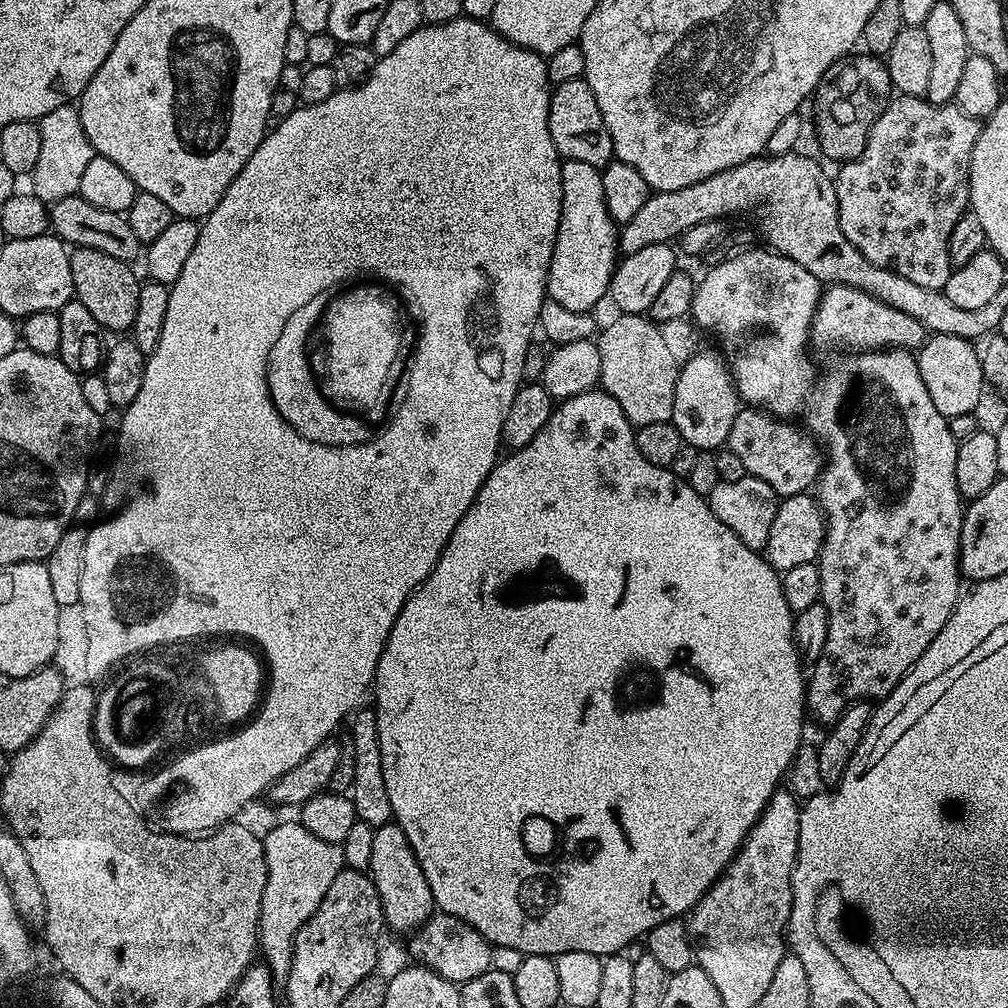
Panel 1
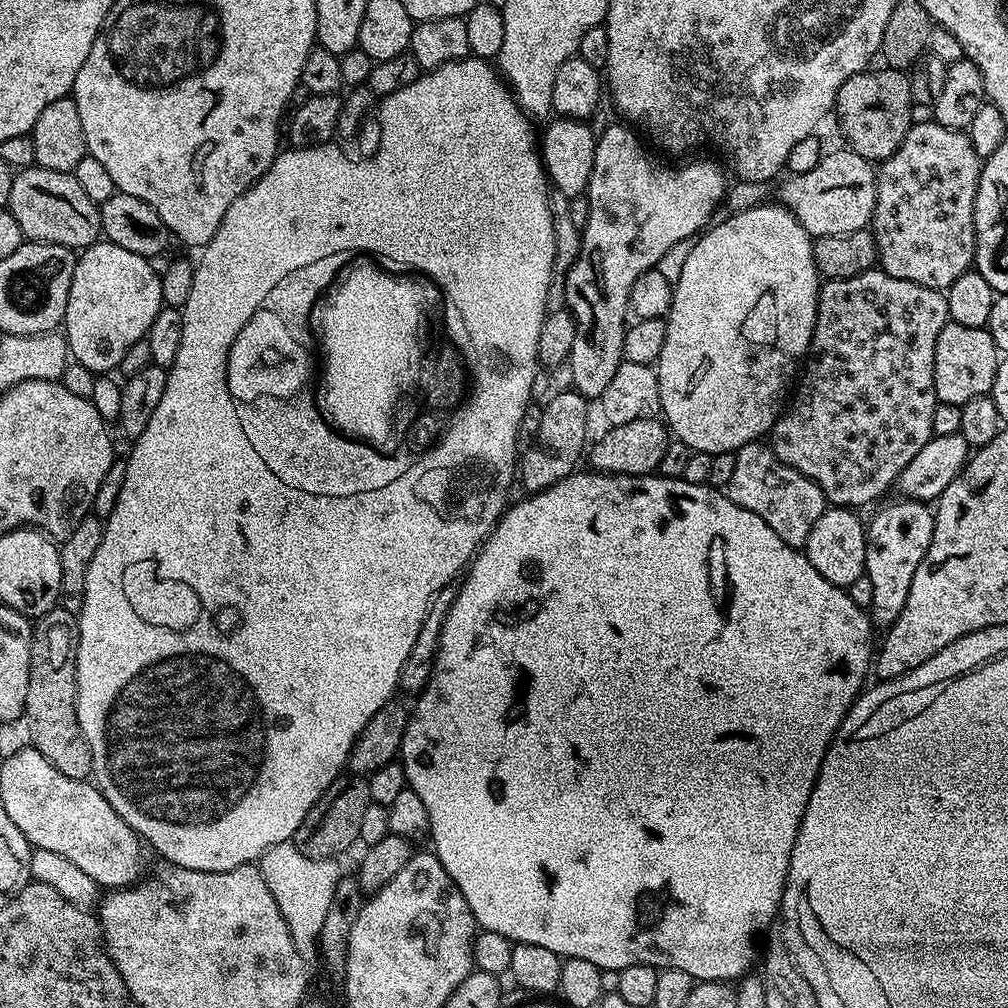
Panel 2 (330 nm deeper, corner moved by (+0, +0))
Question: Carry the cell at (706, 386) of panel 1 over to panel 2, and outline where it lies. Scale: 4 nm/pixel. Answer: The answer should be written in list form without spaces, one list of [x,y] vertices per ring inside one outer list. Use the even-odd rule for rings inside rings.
[[[779,202],[756,204],[753,208],[744,208],[741,212],[726,217],[721,224],[715,224],[713,223],[693,243],[690,255],[686,258],[684,269],[682,269],[682,278],[678,278],[678,282],[672,289],[672,305],[666,317],[668,322],[666,346],[662,346],[662,354],[655,365],[660,387],[660,412],[671,435],[683,442],[686,447],[691,448],[693,452],[709,452],[712,456],[717,456],[720,452],[735,453],[742,446],[757,443],[771,433],[772,427],[785,407],[786,397],[797,379],[798,369],[807,357],[808,347],[812,344],[818,314],[818,294],[822,283],[820,268],[816,264],[814,237],[804,229],[802,222],[798,222],[798,218],[794,218],[792,211],[785,208],[783,204]]]

